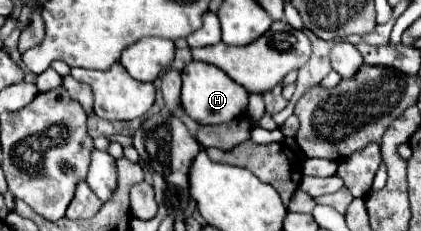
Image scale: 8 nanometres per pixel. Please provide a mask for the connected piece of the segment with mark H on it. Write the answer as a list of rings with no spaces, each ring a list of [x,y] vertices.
[[[192,61],[182,71],[182,107],[196,123],[228,123],[234,115],[242,115],[248,109],[248,95],[244,87],[234,83],[218,67]]]

